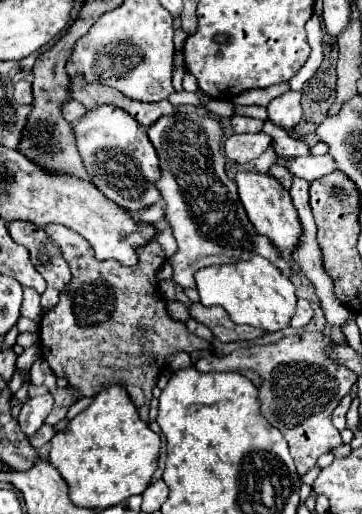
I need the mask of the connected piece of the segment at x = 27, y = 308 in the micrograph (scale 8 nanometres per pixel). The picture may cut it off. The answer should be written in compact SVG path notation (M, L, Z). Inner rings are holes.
M25 288L25 290L23 290L21 316L31 318L31 320L37 322L37 324L39 324L41 318L43 318L43 312L41 312L41 306L39 306L39 296L37 296L37 292L33 292L33 288Z

